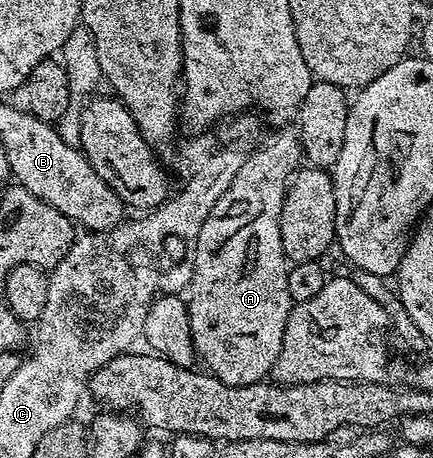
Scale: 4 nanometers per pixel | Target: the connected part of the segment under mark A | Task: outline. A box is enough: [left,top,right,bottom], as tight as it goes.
[186,128,303,385]

